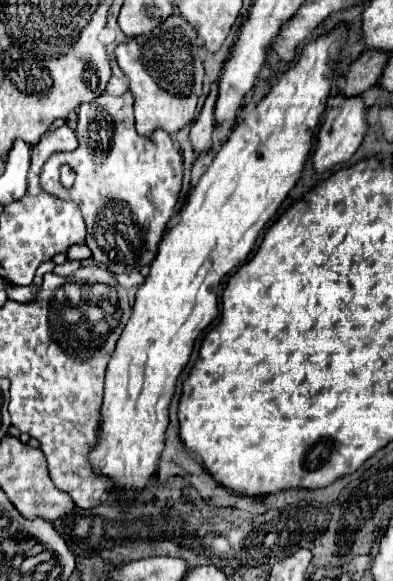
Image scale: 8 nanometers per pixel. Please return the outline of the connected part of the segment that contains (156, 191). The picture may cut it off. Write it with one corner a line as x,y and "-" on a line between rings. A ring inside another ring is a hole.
104,92
96,100
80,106
76,130
80,146
72,152
52,154
40,172
40,186
44,192
52,194
54,198
64,198
66,202
78,204
88,230
86,246
92,250
92,258
106,266
112,274
140,272
144,266
150,266
150,262
156,258
156,248
166,230
166,224
176,210
178,192
182,188
182,156
172,144
172,138
162,130
154,132
152,138
138,136
134,128
132,102
134,100
130,92
120,96
110,96
-
64,162
70,164
76,172
76,182
72,188
64,188
58,178
58,168

